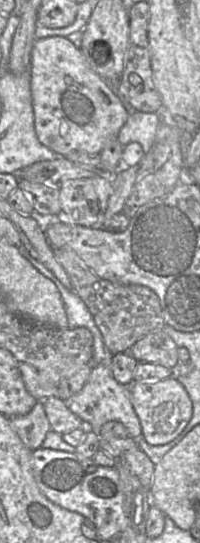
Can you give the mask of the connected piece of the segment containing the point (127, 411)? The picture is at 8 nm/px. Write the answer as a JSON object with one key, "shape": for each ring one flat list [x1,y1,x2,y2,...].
{"shape":[[111,359,103,360,94,367,81,390,72,395,66,403,69,409,83,421,82,428,86,431,97,430,109,421,118,421,125,426,131,438,141,438,141,424,133,408,130,387,120,384,114,379]]}

